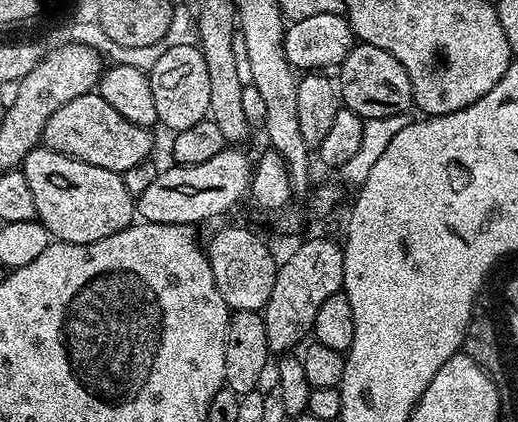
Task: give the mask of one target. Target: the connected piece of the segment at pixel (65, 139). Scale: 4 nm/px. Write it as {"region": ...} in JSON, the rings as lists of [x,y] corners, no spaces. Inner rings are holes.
{"region":[[[92,90],[73,98],[73,102],[65,102],[65,106],[58,108],[45,122],[41,140],[54,152],[72,156],[81,162],[89,162],[89,166],[101,166],[101,170],[113,170],[122,174],[152,155],[151,135],[148,129],[129,122],[129,118],[121,118],[121,114],[117,114],[117,110],[113,110],[113,106],[109,106],[109,102],[105,102],[105,98],[101,98],[98,91]]]}

